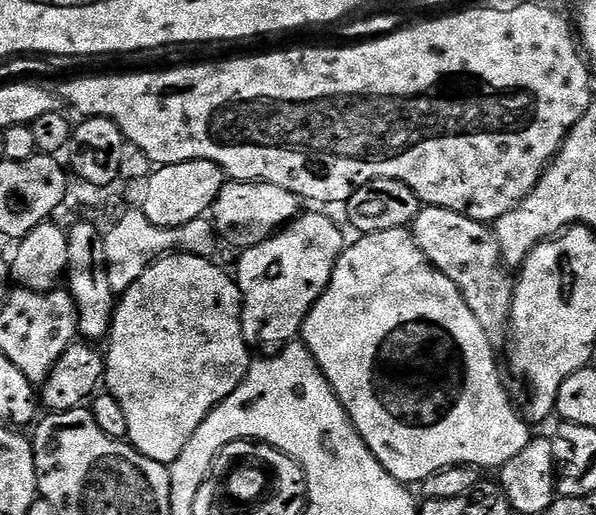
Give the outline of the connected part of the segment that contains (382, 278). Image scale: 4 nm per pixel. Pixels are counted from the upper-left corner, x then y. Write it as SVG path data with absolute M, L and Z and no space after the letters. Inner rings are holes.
M408 228L369 232L356 239L360 240L354 241L353 244L351 241L345 247L344 253L334 266L334 274L326 290L310 310L302 329L302 343L322 370L322 374L330 382L338 402L346 410L362 442L366 442L370 454L374 454L374 458L383 468L405 486L419 485L421 480L430 478L430 474L459 464L466 464L477 470L503 468L510 458L514 458L514 454L520 454L522 450L526 450L530 433L528 433L529 421L527 419L524 421L512 409L508 394L500 382L500 368L496 365L496 352L492 349L495 348L494 342L489 339L486 330L482 330L482 324L478 322L478 318L474 318L470 306L466 306L458 286L454 286L454 282L450 282L450 278L446 278L446 274L438 271L418 250L416 240Z

